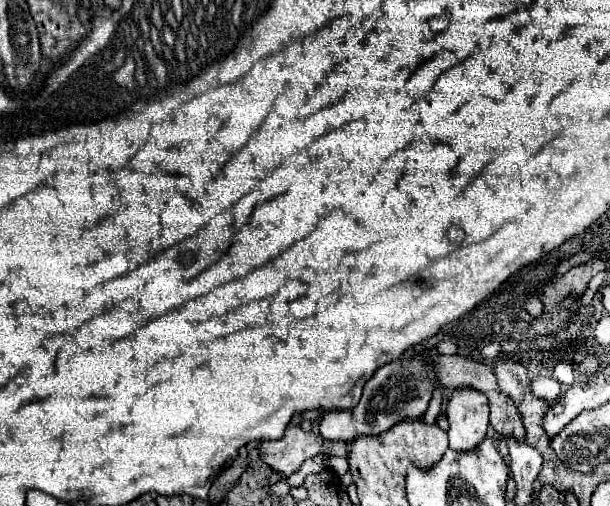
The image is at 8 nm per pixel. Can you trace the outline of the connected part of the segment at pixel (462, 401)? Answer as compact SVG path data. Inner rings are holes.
M455 390L445 412L449 420L449 448L473 450L487 434L489 404L479 390Z

